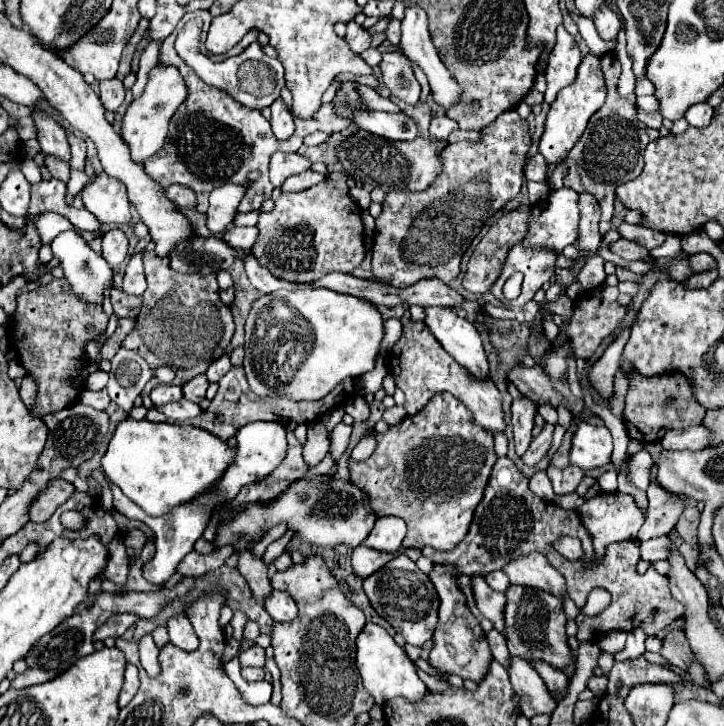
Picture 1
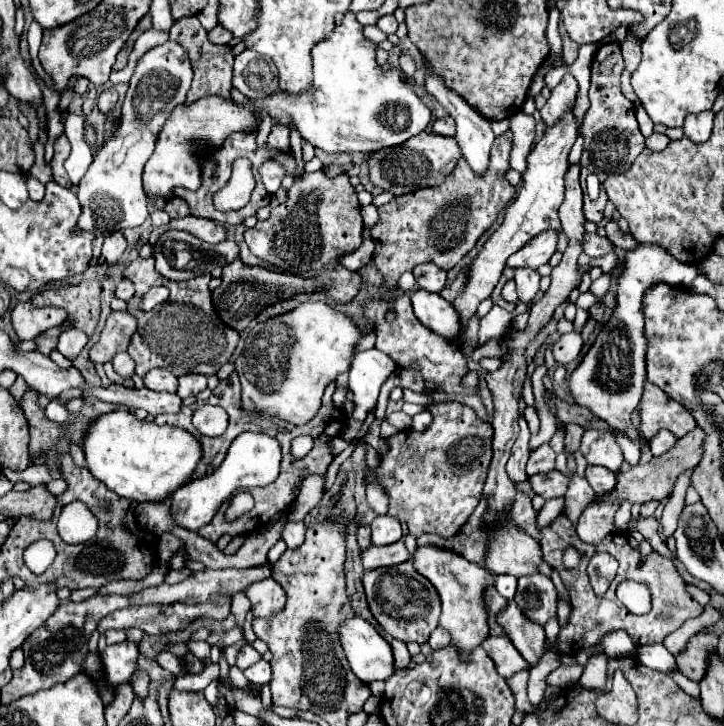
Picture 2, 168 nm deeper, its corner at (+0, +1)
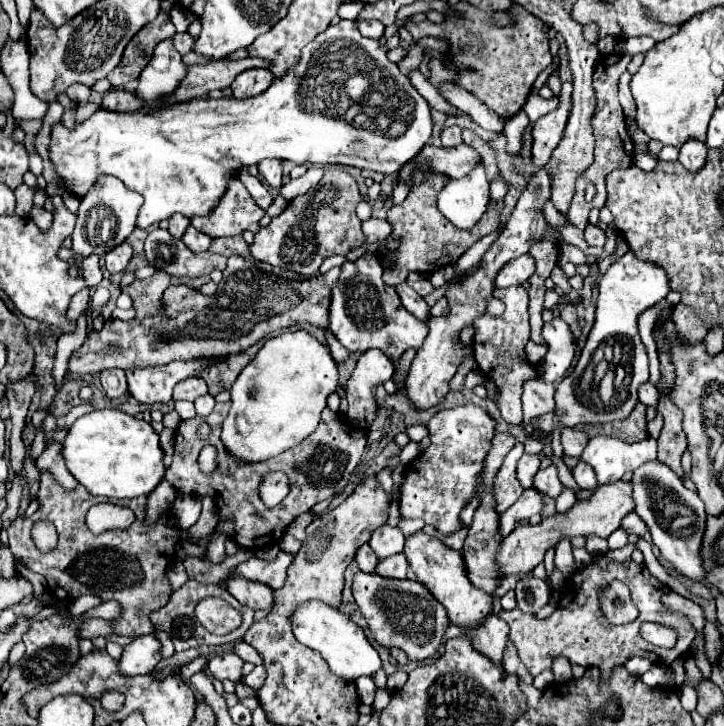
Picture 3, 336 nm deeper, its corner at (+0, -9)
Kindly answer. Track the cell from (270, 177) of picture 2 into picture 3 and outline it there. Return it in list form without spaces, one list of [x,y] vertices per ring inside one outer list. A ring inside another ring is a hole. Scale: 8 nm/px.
[[[240,171],[240,173],[238,173],[238,179],[240,179],[242,185],[248,189],[250,197],[258,203],[258,207],[262,207],[262,209],[268,209],[268,207],[270,207],[272,197],[270,197],[270,193],[268,193],[268,187],[266,187],[264,183],[260,183],[258,177],[252,177],[250,173]]]

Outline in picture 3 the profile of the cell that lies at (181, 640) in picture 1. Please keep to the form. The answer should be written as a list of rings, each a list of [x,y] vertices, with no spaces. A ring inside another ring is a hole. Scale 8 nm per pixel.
[[[232,651],[218,653],[208,661],[208,669],[214,675],[214,679],[218,679],[218,681],[230,679],[234,683],[242,679],[242,665],[244,665],[244,661],[238,655],[234,655]]]

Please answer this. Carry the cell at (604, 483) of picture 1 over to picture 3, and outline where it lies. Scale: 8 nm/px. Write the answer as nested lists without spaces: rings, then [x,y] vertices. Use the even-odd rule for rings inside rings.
[[[582,459],[574,465],[574,469],[572,469],[572,477],[574,477],[574,481],[578,483],[580,489],[590,489],[590,491],[592,491],[592,489],[598,487],[594,471],[592,471],[590,465],[586,465]]]

